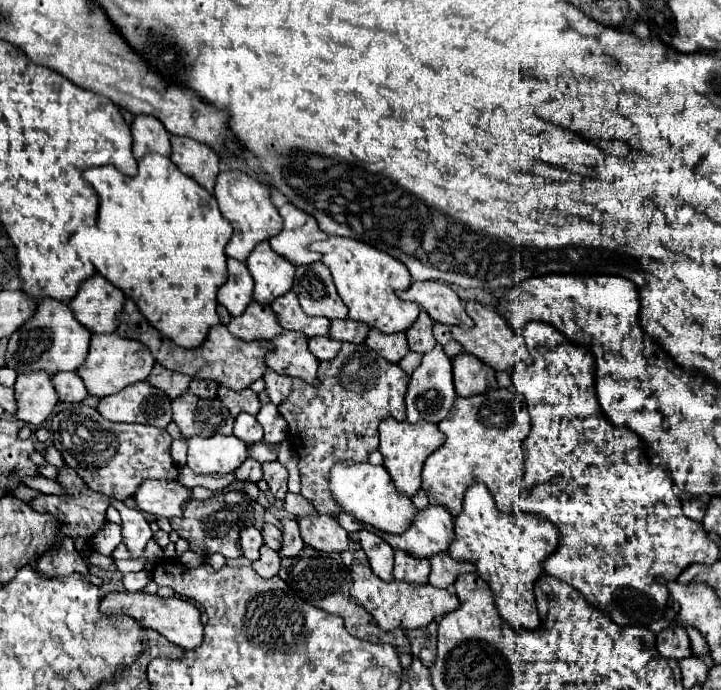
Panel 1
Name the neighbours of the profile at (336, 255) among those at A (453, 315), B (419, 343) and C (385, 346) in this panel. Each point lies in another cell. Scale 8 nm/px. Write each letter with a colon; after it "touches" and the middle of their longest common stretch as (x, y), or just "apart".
A: touches (404, 299)
B: touches (414, 321)
C: touches (386, 332)

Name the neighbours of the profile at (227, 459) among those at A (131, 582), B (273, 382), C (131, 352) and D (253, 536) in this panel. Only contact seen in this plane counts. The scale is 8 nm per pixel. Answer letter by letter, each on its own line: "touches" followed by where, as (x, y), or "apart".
A: apart
B: apart
C: apart
D: apart

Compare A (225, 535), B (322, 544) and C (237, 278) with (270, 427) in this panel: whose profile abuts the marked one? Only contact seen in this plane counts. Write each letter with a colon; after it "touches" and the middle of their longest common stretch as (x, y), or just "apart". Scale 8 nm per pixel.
A: apart
B: apart
C: apart

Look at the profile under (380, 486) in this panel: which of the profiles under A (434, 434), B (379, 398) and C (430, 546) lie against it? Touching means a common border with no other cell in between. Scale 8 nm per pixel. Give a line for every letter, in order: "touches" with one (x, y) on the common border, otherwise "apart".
A: touches (393, 484)
B: touches (329, 474)
C: touches (405, 528)

